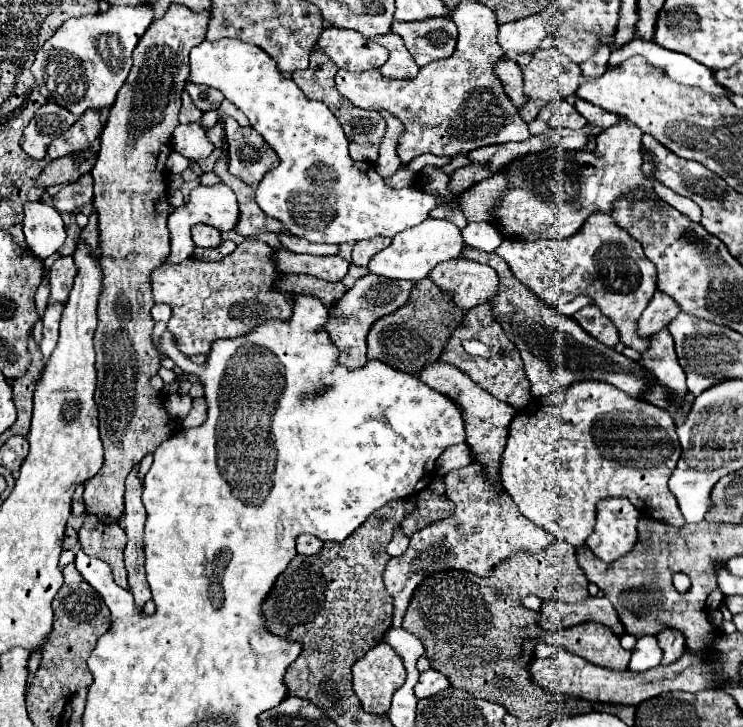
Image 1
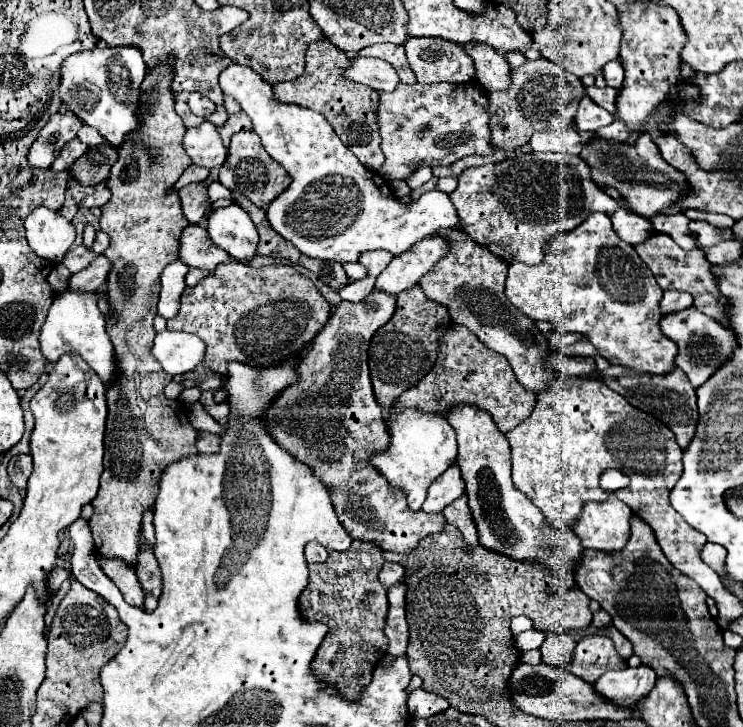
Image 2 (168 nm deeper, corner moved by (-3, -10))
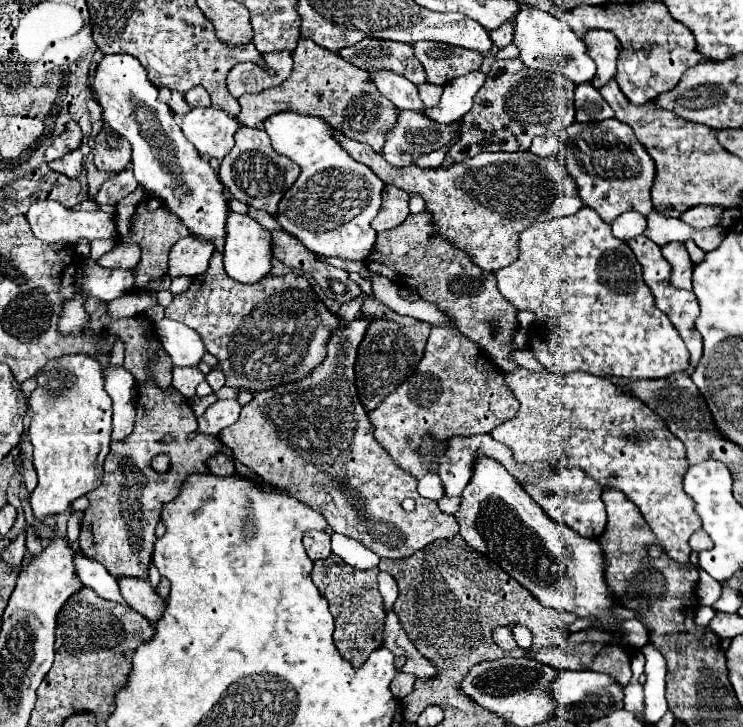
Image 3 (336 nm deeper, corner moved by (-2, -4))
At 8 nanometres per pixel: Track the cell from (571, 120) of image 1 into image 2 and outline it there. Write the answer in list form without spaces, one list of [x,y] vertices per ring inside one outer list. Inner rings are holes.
[[[568,128],[564,132],[536,132],[530,138],[530,148],[534,152],[556,152],[556,154],[578,154],[582,136]]]

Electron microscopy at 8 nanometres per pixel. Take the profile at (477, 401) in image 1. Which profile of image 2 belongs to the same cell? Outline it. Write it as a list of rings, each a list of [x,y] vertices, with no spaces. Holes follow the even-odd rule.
[[[458,406],[456,410],[448,412],[448,422],[454,426],[458,436],[456,464],[460,466],[462,478],[466,482],[468,506],[478,530],[480,546],[518,562],[536,562],[554,576],[574,570],[584,552],[580,538],[570,528],[552,528],[544,514],[540,514],[540,510],[514,488],[510,476],[508,442],[506,436],[494,426],[494,420],[490,420],[488,414],[476,406]]]

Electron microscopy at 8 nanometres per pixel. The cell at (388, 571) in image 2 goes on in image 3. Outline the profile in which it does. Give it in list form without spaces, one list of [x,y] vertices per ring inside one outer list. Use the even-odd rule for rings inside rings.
[[[379,572],[377,580],[379,580],[379,592],[385,600],[385,610],[389,610],[393,606],[393,602],[397,600],[397,582],[387,572]]]

